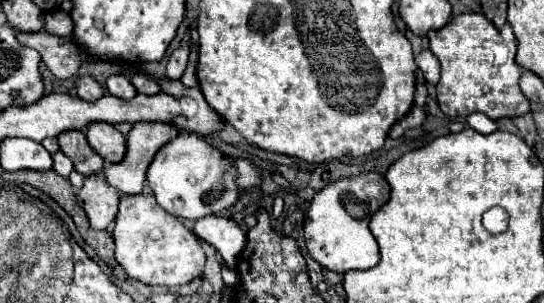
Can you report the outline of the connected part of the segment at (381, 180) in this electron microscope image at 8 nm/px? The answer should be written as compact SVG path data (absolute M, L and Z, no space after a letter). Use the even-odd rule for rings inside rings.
M367 172L353 178L339 178L331 184L327 184L323 190L319 190L311 206L305 214L305 244L315 262L319 262L323 268L345 274L347 270L367 270L379 264L379 246L375 236L369 230L371 216L389 200L389 184L383 174ZM369 182L375 182L381 188L381 194L369 192L365 186Z

